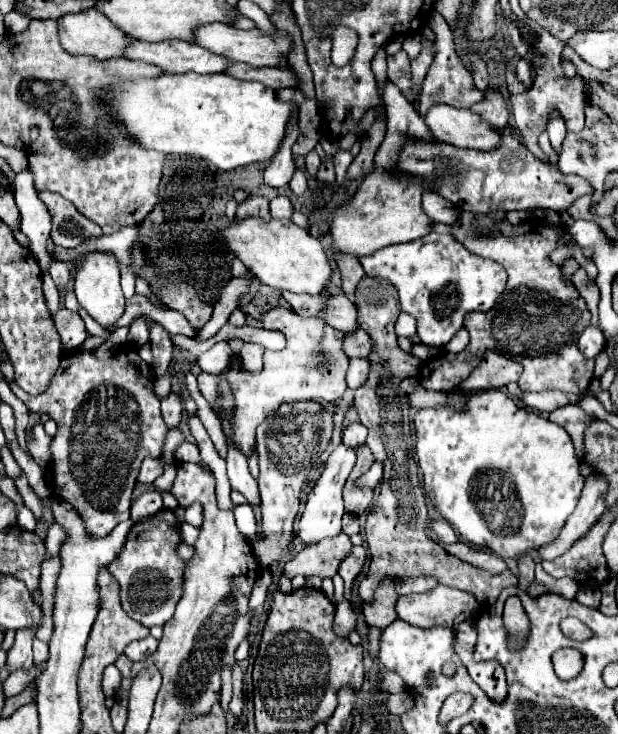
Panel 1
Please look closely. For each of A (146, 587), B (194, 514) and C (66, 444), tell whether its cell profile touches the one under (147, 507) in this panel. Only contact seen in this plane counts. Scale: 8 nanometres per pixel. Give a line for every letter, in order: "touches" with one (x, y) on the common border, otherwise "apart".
A: touches (147, 516)
B: apart
C: touches (130, 509)

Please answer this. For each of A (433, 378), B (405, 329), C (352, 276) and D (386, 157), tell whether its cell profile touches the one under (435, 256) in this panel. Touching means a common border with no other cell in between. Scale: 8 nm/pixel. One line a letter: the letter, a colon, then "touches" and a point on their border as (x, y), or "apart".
A: touches (484, 258)
B: touches (414, 318)
C: touches (362, 266)
D: touches (394, 243)

